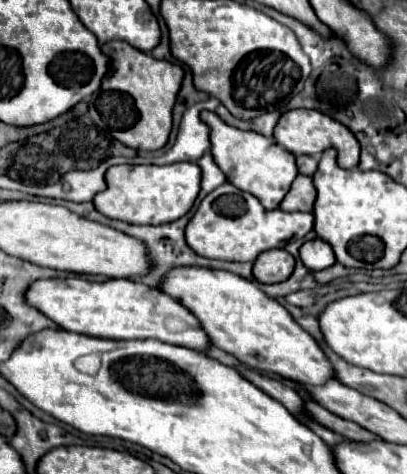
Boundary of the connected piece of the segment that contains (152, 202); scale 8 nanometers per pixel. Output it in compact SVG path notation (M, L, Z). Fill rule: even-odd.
M197 163L175 165L115 165L107 171L107 189L95 195L93 203L99 213L109 219L119 219L135 225L171 223L193 207L199 195L201 169Z

